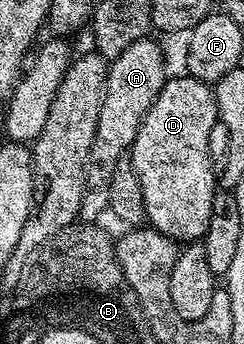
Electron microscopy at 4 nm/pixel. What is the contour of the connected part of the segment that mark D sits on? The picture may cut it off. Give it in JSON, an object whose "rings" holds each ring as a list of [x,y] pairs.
{"rings":[[[189,74],[167,78],[156,101],[142,119],[136,141],[128,152],[135,172],[139,175],[146,218],[149,226],[158,234],[167,235],[175,241],[198,241],[205,236],[208,217],[212,217],[212,197],[216,190],[216,166],[210,160],[210,134],[218,126],[218,106],[211,84],[191,79]]]}

